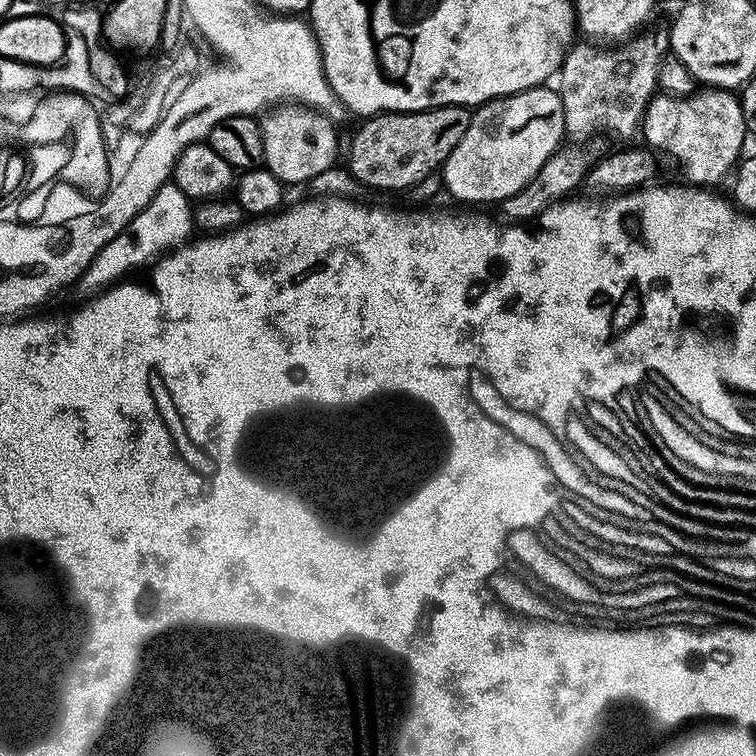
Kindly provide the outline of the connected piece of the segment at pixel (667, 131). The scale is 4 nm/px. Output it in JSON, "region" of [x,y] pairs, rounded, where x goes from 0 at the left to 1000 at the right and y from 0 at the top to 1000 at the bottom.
{"region":[[[931,116],[911,128],[892,128],[870,124],[865,127],[852,148],[848,160],[848,181],[858,197],[877,206],[892,218],[897,220],[903,238],[917,247],[944,249],[963,230],[980,210],[981,193],[989,183],[985,151],[980,143],[978,128],[959,118]]]}

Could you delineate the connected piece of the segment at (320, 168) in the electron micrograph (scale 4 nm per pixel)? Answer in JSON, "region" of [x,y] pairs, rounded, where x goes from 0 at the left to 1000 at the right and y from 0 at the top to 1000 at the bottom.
{"region":[[[380,139],[364,144],[345,163],[348,218],[374,245],[405,243],[446,216],[447,177],[430,149],[401,139]]]}

